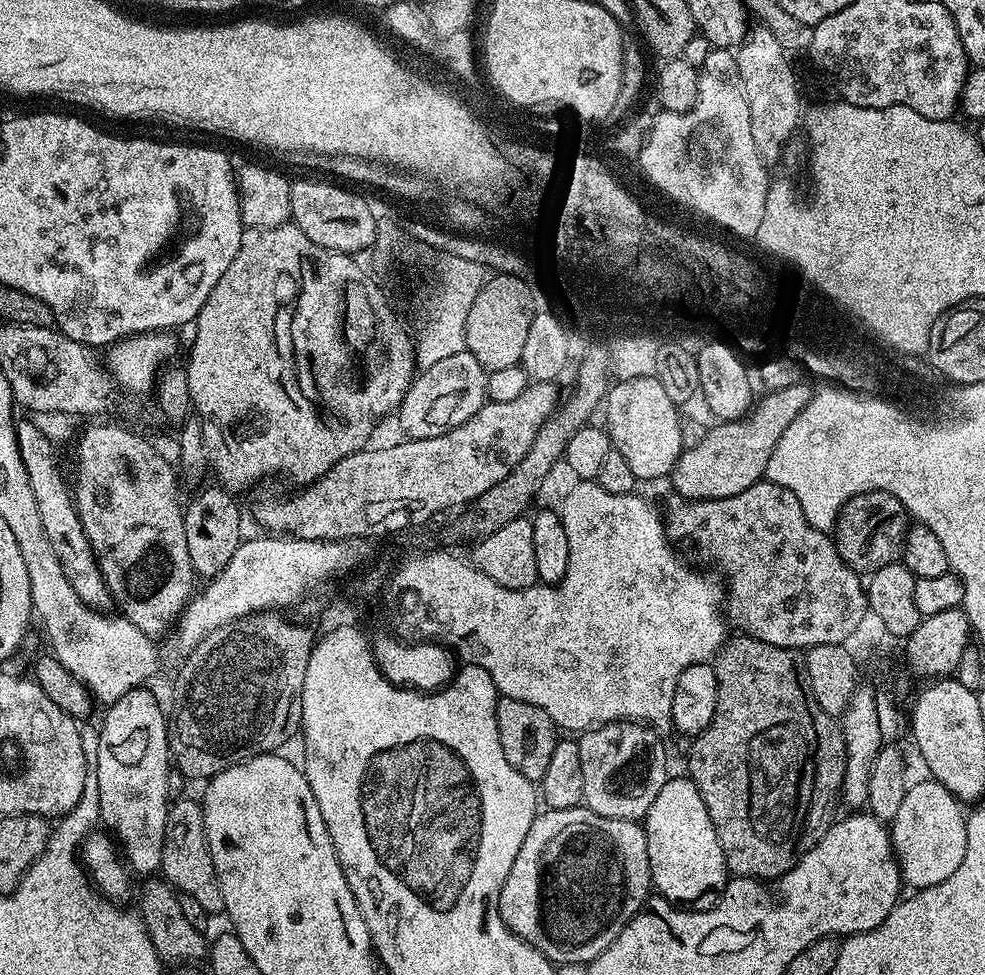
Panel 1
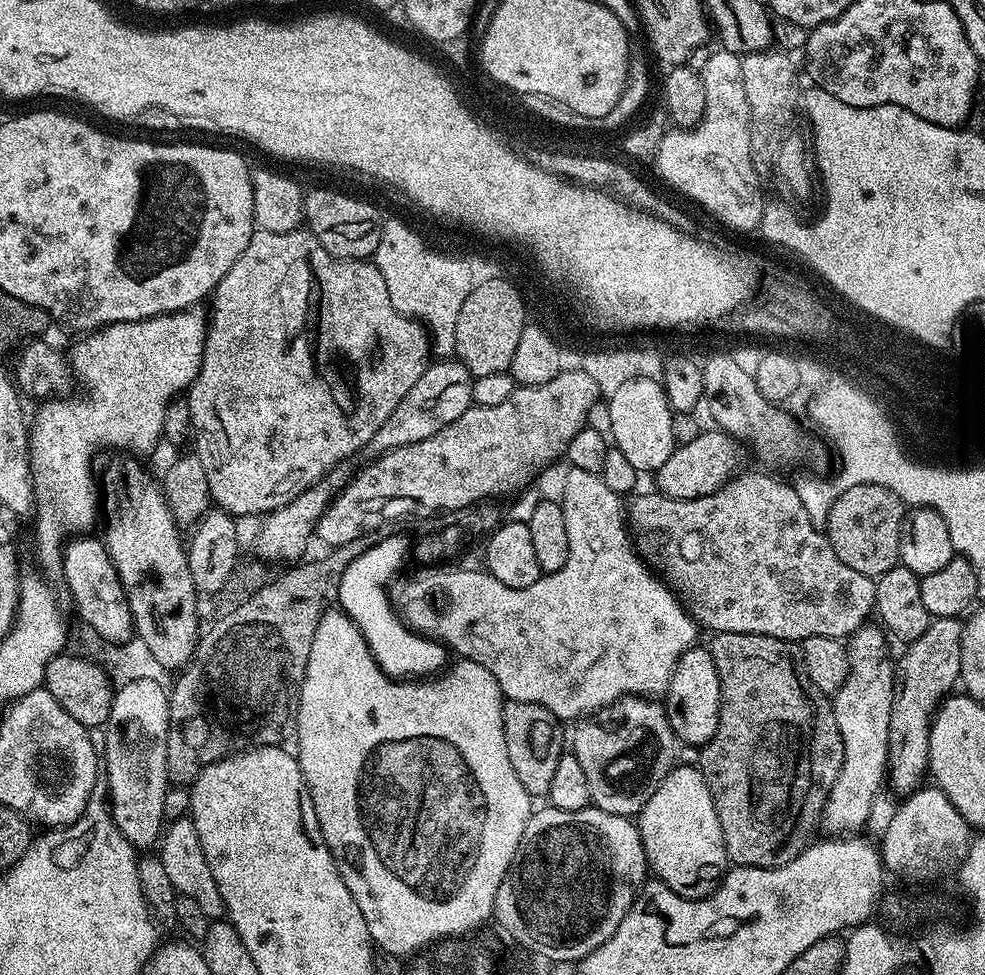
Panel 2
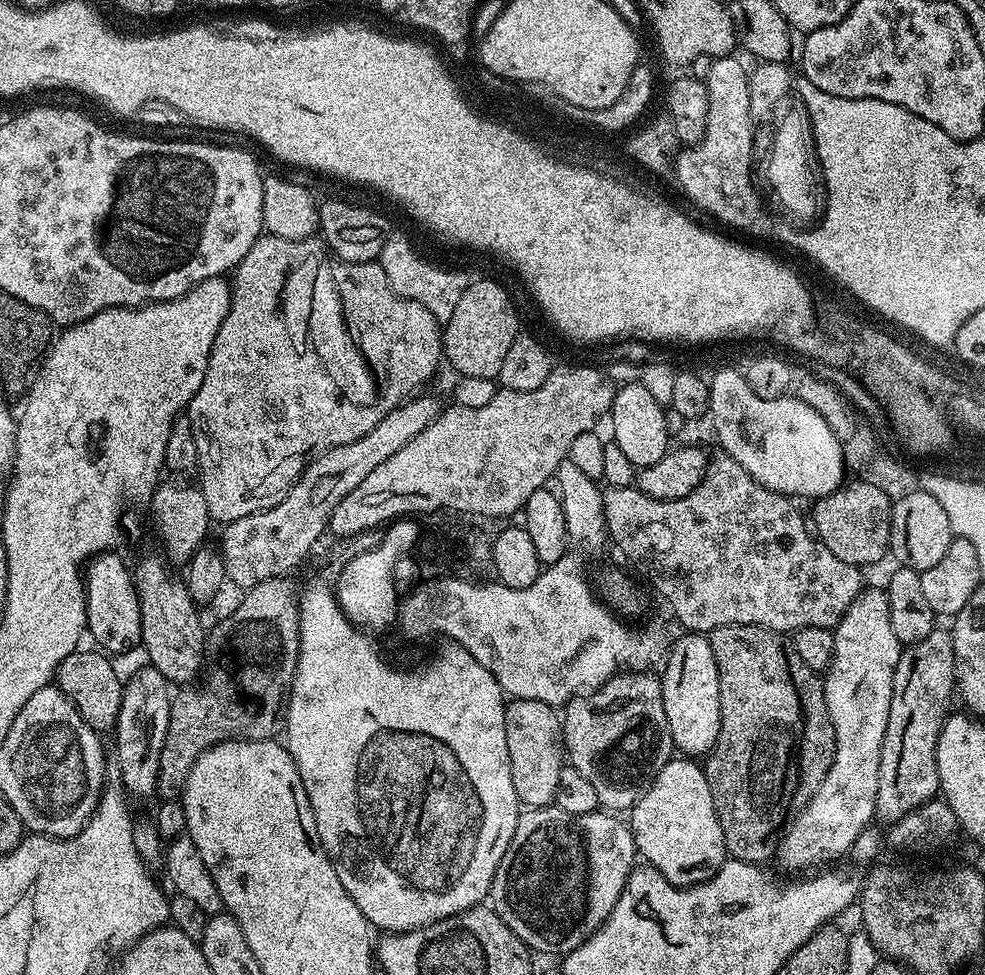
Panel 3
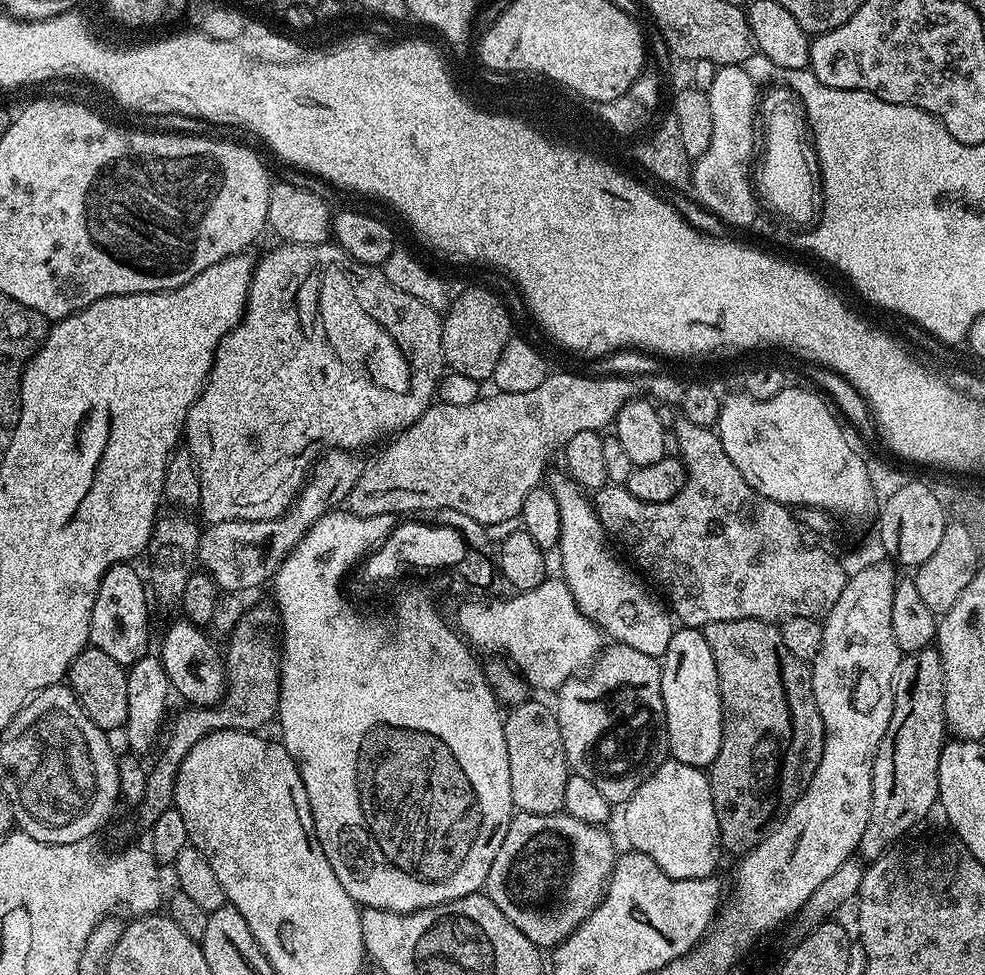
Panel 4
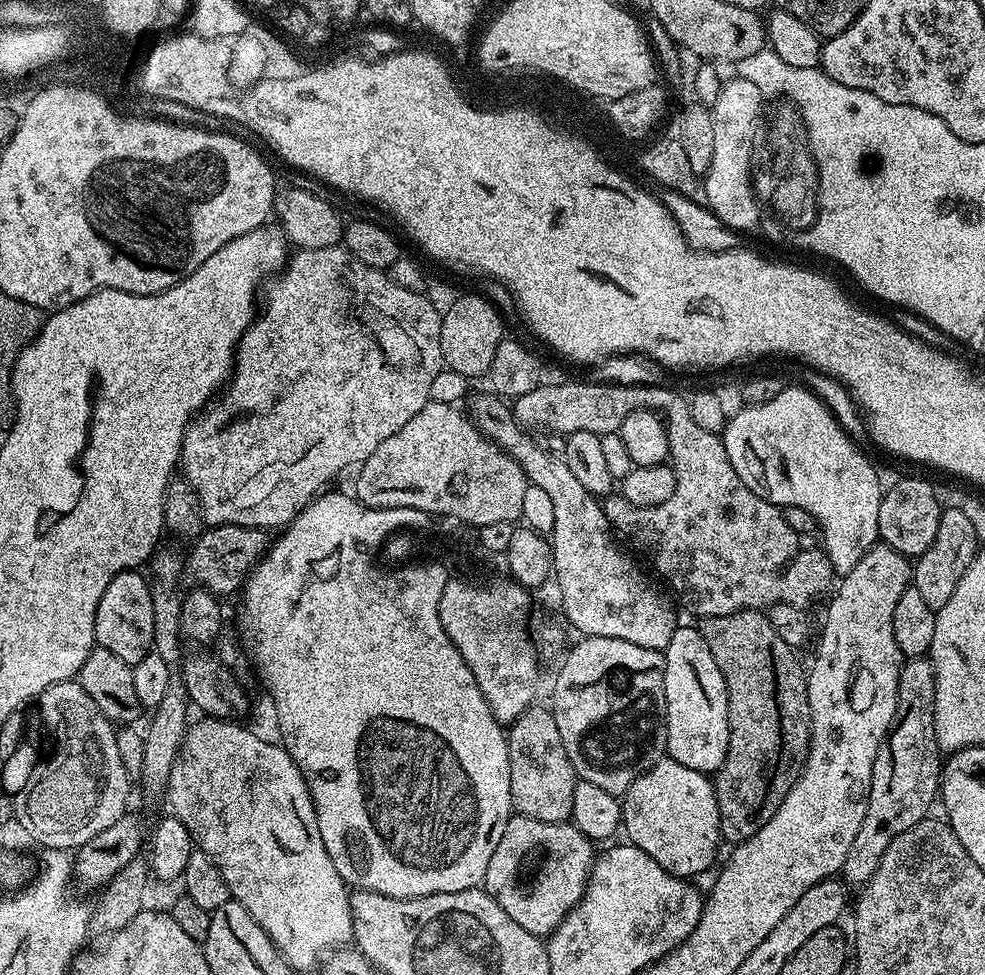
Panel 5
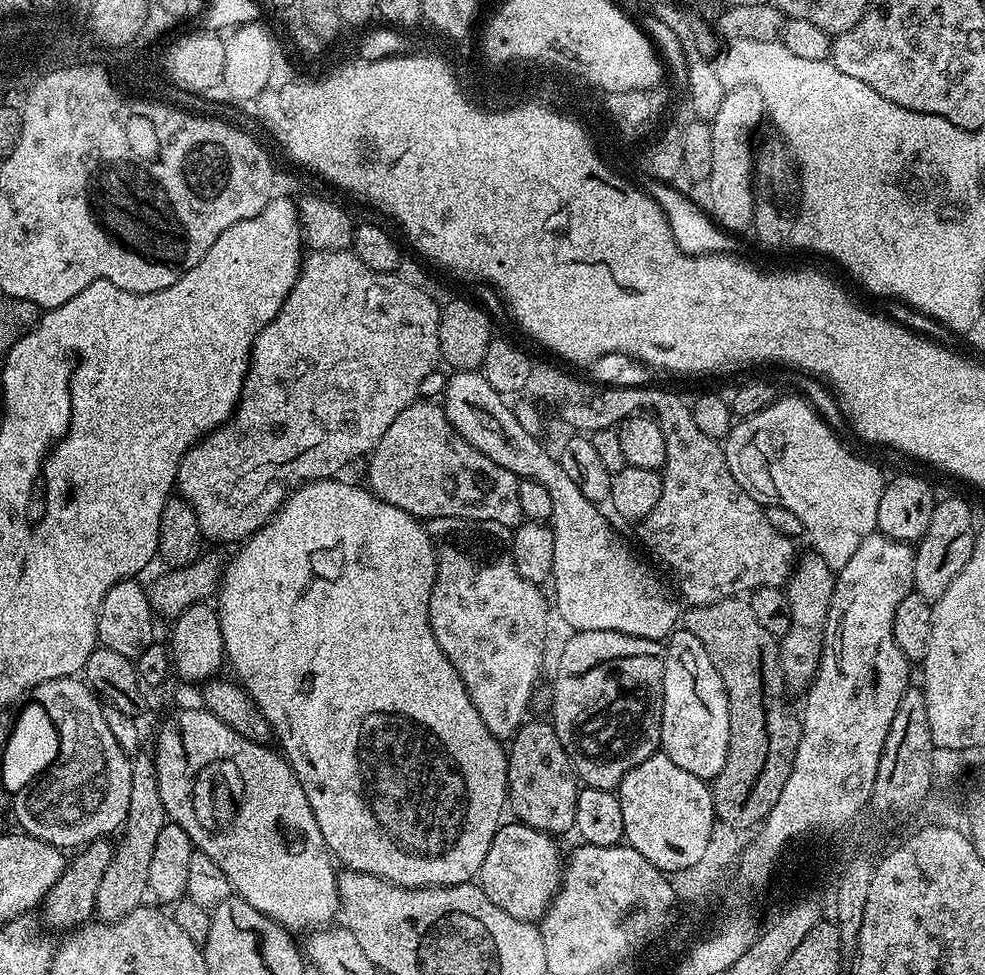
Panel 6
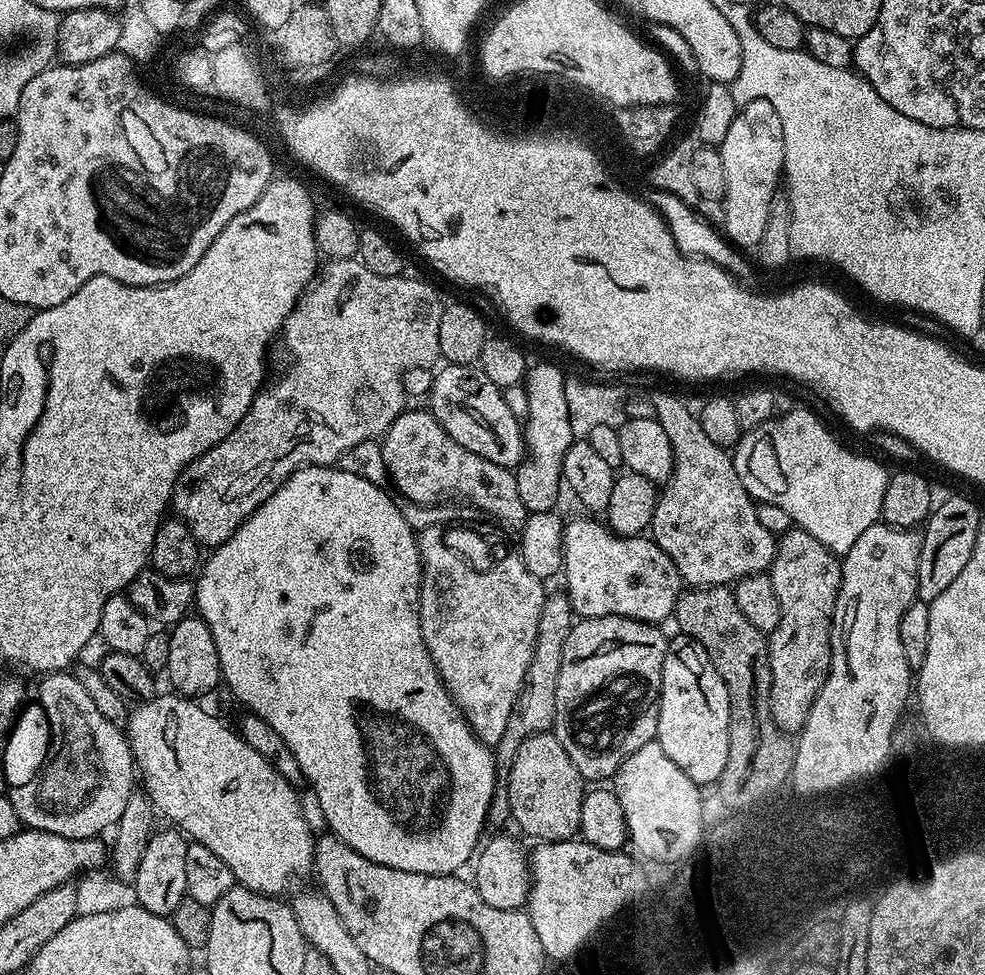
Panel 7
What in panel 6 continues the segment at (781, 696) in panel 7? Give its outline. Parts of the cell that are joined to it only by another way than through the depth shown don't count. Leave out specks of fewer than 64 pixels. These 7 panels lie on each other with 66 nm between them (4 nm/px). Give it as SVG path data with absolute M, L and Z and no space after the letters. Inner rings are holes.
M809 554L801 564L797 563L792 569L786 585L786 606L792 618L790 630L779 637L780 664L784 667L784 676L789 689L807 689L816 679L816 669L820 666L820 651L824 648L824 627L828 621L828 611L832 601L832 586L834 583L834 570L821 556Z

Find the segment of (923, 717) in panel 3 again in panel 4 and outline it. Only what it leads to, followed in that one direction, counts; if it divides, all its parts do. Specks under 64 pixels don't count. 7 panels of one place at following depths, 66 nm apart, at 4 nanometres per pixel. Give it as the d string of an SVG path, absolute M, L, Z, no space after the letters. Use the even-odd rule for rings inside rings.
M935 647L901 655L894 674L894 702L890 726L878 746L872 767L870 822L858 849L865 861L883 856L928 811L938 804L938 762L946 743L944 718L944 671Z

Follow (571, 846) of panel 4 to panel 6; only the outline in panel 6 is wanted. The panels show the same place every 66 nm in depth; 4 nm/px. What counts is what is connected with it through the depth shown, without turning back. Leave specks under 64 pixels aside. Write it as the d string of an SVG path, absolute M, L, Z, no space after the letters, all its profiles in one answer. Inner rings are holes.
M519 822L501 823L494 834L494 842L490 842L490 850L486 850L486 858L480 867L478 886L494 902L494 906L506 910L510 918L518 918L529 922L536 922L543 917L549 904L552 903L553 896L560 888L562 879L562 852L556 845L557 837L547 832L534 830L529 824Z

